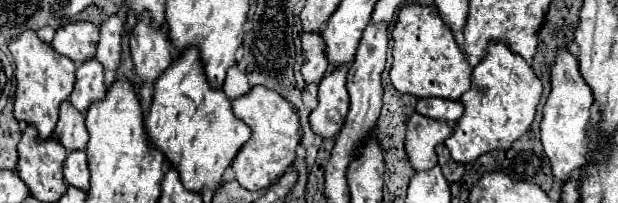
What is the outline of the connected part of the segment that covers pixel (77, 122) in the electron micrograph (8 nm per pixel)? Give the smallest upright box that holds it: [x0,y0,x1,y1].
[54,101,88,151]

